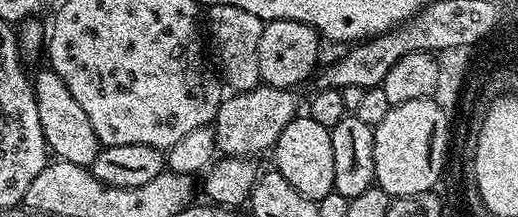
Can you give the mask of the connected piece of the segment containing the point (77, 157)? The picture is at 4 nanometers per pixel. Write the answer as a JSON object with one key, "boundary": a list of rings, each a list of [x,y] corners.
{"boundary":[[[43,68],[38,75],[33,75],[32,85],[36,96],[36,108],[40,112],[40,128],[46,137],[49,153],[55,159],[76,164],[77,166],[90,167],[96,160],[100,143],[92,128],[92,120],[84,113],[84,108],[76,104],[76,96],[68,92],[68,84],[49,68]]]}

